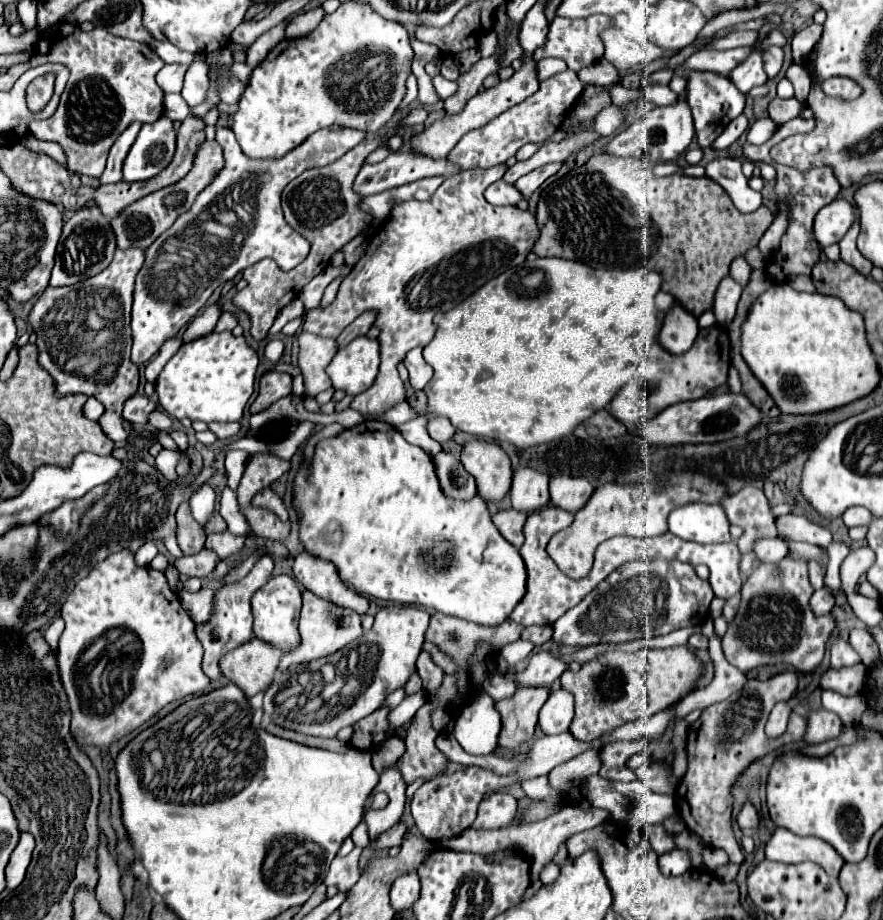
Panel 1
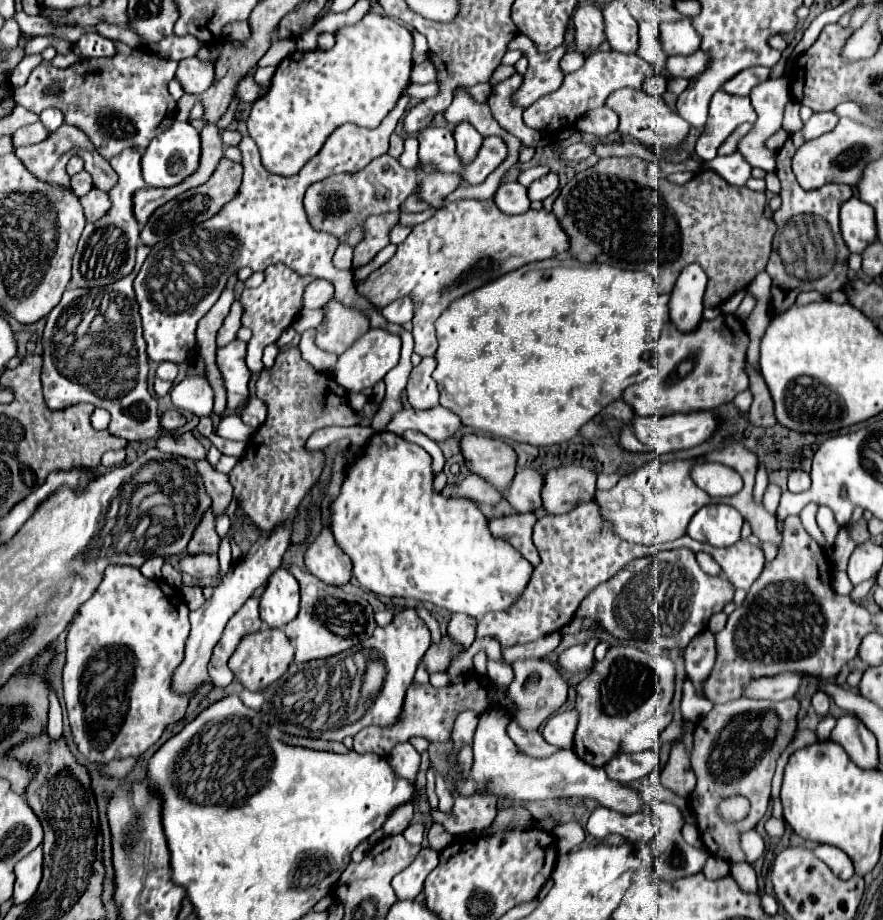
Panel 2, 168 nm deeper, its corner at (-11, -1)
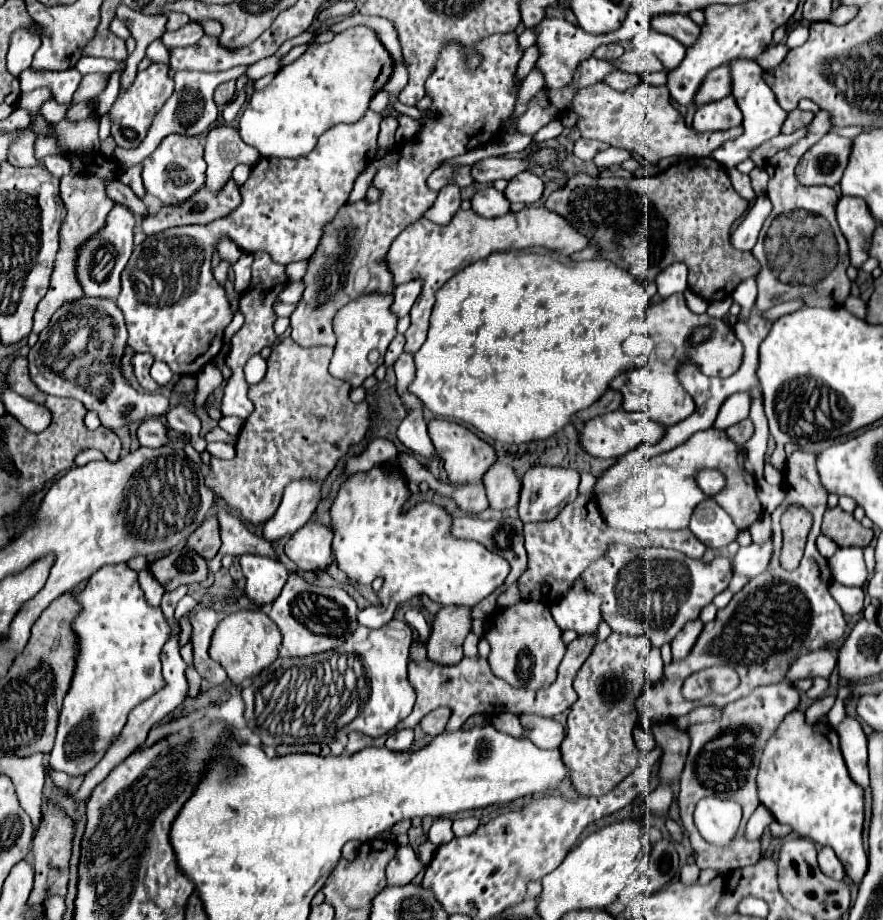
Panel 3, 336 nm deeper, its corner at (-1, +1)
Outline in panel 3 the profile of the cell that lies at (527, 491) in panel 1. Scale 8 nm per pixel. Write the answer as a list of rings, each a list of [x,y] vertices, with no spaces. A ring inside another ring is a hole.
[[[496,462],[484,476],[486,494],[494,510],[506,510],[520,500],[520,480],[512,466]]]

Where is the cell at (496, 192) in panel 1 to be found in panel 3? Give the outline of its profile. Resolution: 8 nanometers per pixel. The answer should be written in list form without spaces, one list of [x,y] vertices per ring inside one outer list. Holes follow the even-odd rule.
[[[484,186],[472,196],[472,210],[484,218],[496,218],[510,212],[510,200],[494,186]]]

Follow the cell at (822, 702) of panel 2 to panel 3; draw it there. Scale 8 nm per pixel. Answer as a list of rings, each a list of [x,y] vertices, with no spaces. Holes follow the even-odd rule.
[[[814,678],[812,682],[814,682],[814,684],[812,684],[812,688],[806,692],[806,696],[812,698],[812,700],[816,700],[816,698],[820,698],[820,696],[826,692],[828,680],[826,680],[826,678]]]

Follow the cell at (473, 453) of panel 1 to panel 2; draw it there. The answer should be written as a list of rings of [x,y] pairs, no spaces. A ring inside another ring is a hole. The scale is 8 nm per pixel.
[[[464,434],[458,440],[468,472],[484,478],[500,492],[508,488],[516,474],[516,452],[498,438]]]

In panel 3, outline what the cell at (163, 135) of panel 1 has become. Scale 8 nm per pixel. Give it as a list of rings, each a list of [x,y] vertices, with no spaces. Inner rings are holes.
[[[182,134],[166,136],[160,146],[142,162],[142,180],[146,192],[158,196],[166,204],[176,204],[190,198],[190,194],[194,194],[194,190],[198,190],[198,186],[206,182],[204,172],[206,162],[200,138],[188,138]]]

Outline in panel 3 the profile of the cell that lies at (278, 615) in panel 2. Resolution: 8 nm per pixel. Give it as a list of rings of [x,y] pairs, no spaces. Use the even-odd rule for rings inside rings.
[[[244,554],[240,558],[242,572],[246,578],[246,596],[256,606],[268,606],[274,604],[278,594],[282,592],[288,572],[282,564],[258,556],[258,554]]]

